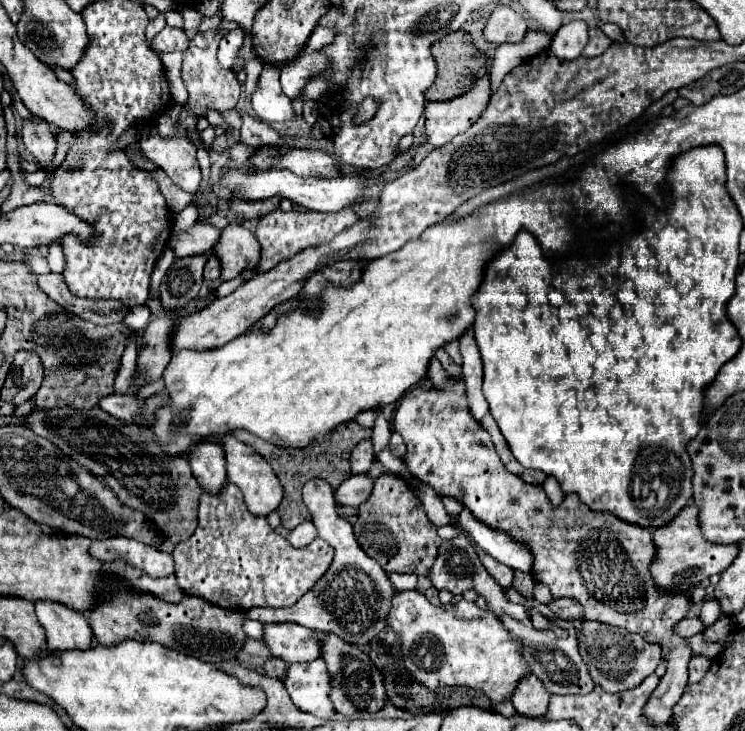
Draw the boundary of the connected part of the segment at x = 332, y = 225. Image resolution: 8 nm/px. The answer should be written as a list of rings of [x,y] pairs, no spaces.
[[[343,207],[343,211],[333,211],[333,213],[285,213],[281,209],[277,211],[271,211],[267,213],[265,217],[259,219],[259,225],[257,225],[257,239],[263,247],[261,251],[261,261],[257,265],[257,269],[249,269],[245,273],[241,273],[241,277],[245,279],[251,279],[255,275],[261,275],[265,271],[269,271],[271,267],[275,267],[279,261],[283,259],[289,259],[293,257],[295,253],[299,253],[301,249],[309,247],[313,241],[309,241],[309,237],[323,237],[323,241],[327,241],[329,237],[335,237],[337,233],[349,229],[359,217],[355,215],[355,211],[351,207]]]

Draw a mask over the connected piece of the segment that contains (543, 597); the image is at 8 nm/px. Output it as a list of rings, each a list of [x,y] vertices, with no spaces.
[[[534,582],[533,586],[533,595],[534,598],[541,604],[548,606],[552,601],[552,595],[547,586],[541,585],[537,582]]]

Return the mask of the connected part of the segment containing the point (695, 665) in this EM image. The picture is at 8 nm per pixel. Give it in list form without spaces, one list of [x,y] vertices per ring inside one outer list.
[[[695,655],[689,663],[689,683],[697,683],[705,675],[709,665],[711,665],[711,659],[707,659],[705,655]]]

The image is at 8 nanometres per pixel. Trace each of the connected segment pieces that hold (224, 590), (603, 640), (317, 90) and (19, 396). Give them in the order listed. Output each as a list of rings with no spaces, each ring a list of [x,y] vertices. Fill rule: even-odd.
[[[227,483],[221,495],[201,495],[199,525],[187,541],[175,545],[173,559],[177,581],[187,595],[207,599],[223,609],[249,611],[251,607],[295,605],[325,575],[333,549],[327,549],[323,539],[301,549],[289,547],[265,517],[251,515],[239,487]]]
[[[595,621],[583,623],[583,629],[577,641],[579,641],[579,653],[587,663],[595,685],[601,685],[607,693],[619,693],[619,691],[637,687],[639,683],[643,683],[645,677],[649,677],[655,671],[655,667],[661,661],[659,645],[649,643],[639,635],[633,635],[619,627],[611,627]]]
[[[313,79],[313,81],[305,87],[305,97],[303,97],[301,103],[305,103],[307,99],[317,101],[325,91],[327,91],[327,81],[325,81],[325,79]]]
[[[19,351],[1,389],[1,399],[11,405],[21,405],[33,399],[41,383],[43,383],[43,365],[39,355],[31,351]]]

